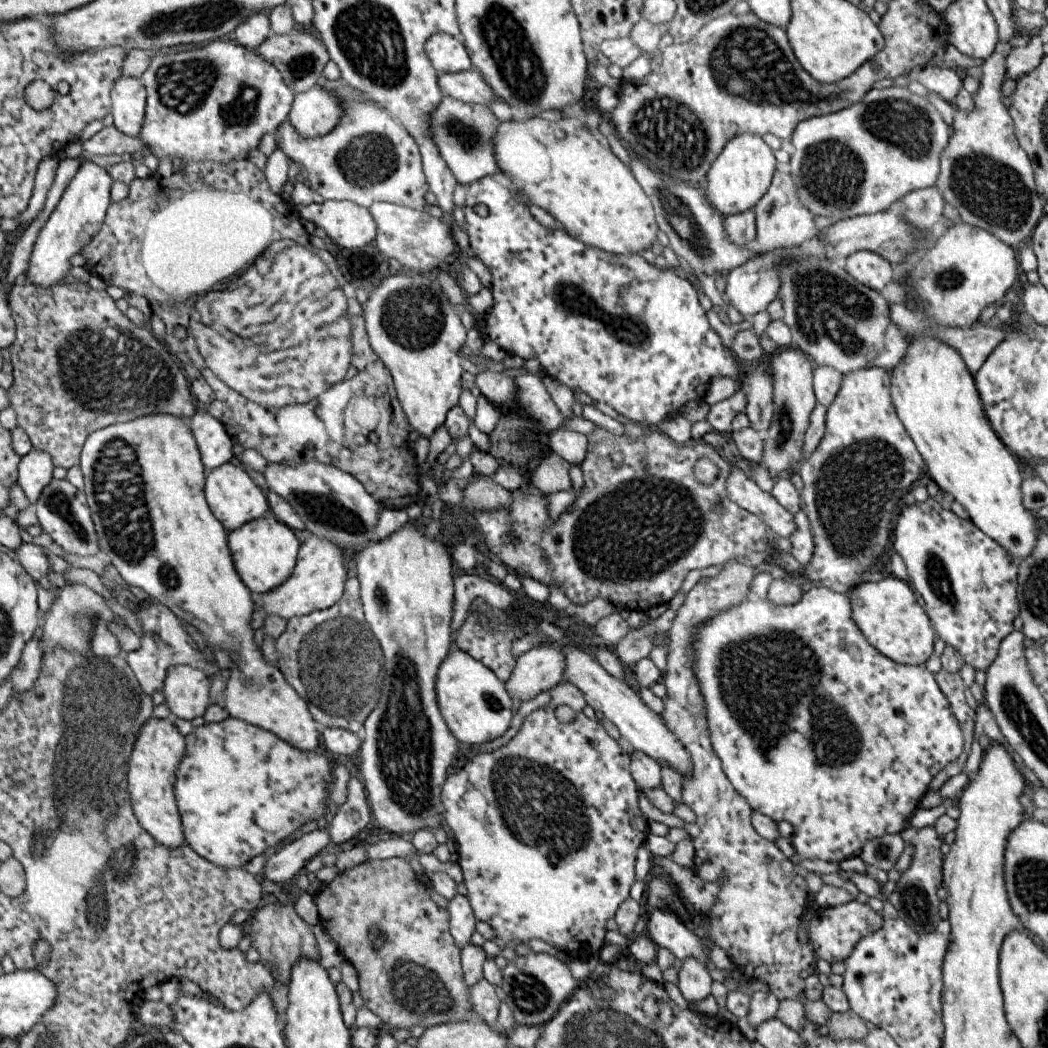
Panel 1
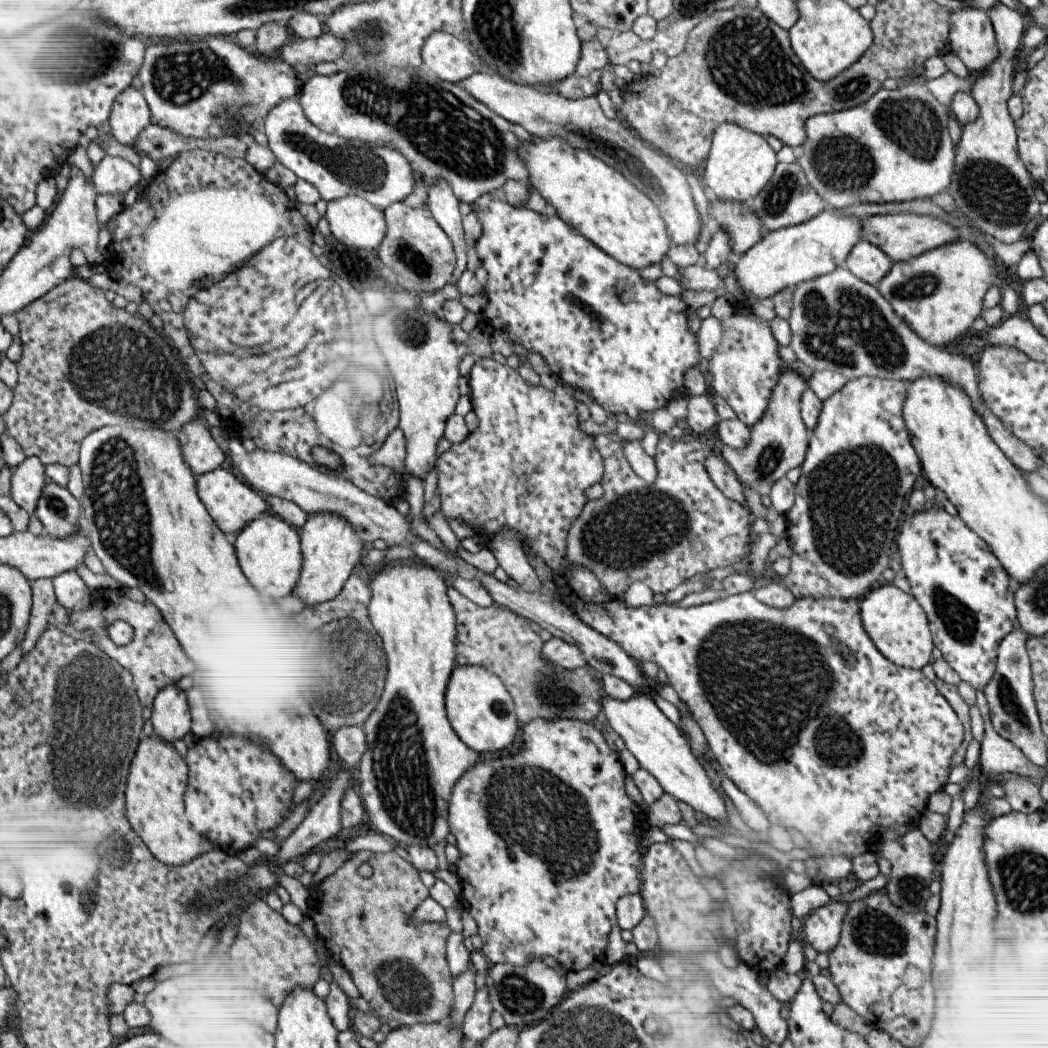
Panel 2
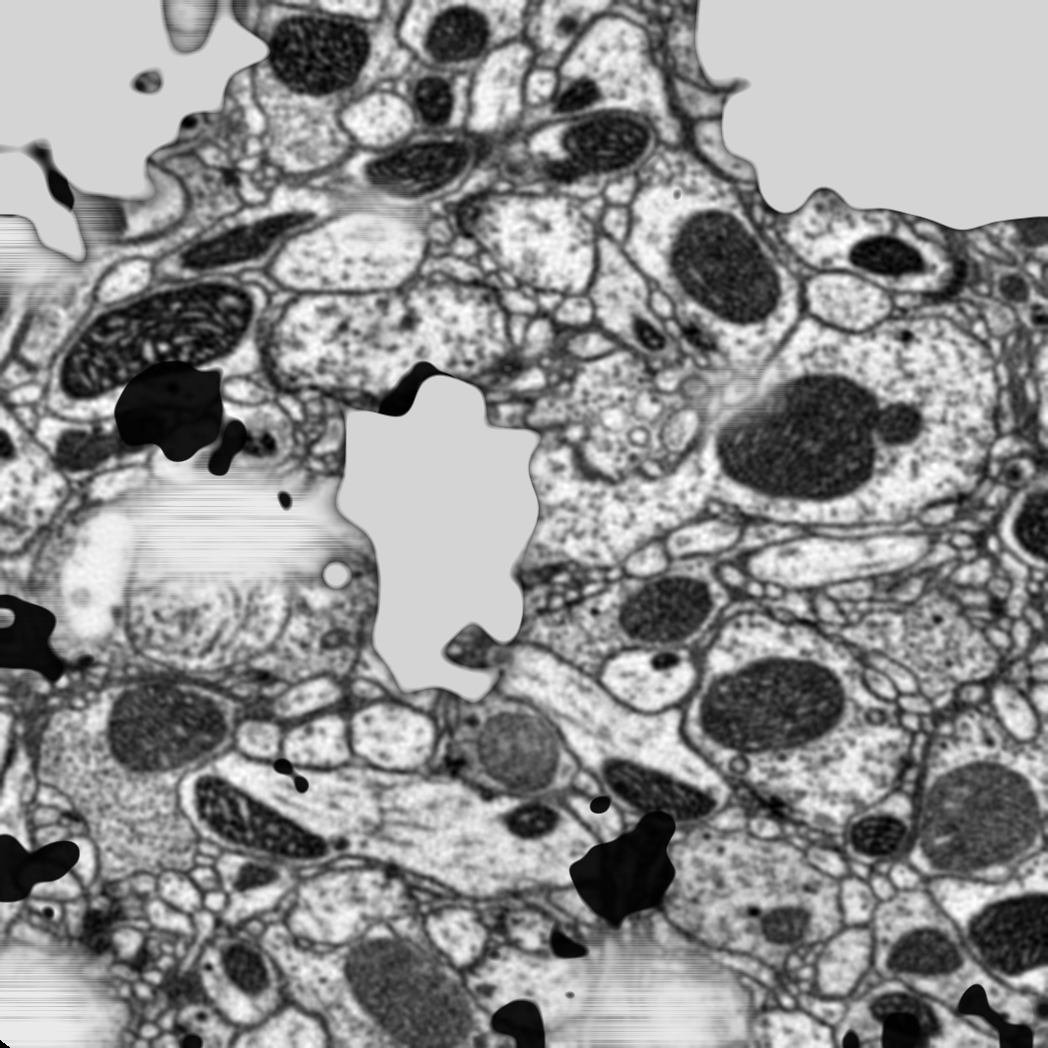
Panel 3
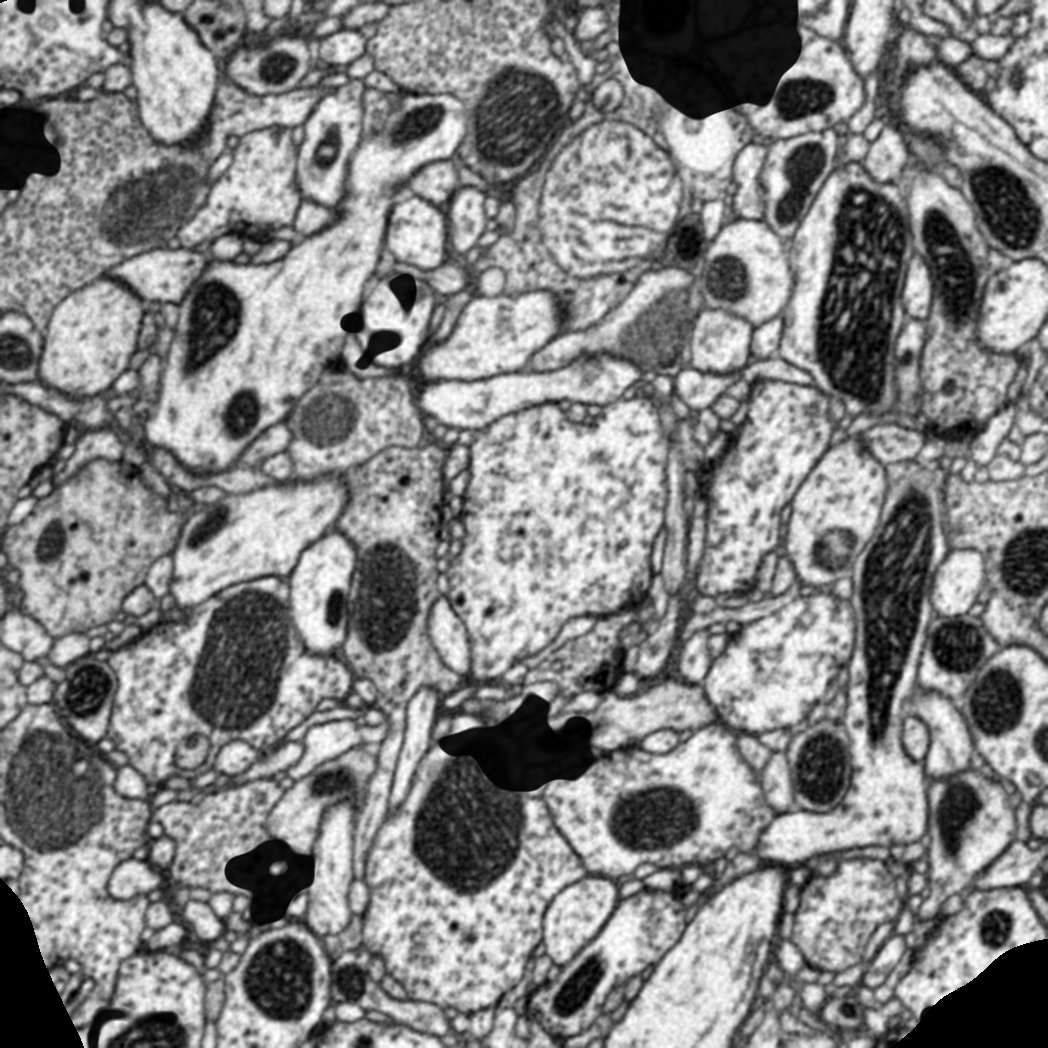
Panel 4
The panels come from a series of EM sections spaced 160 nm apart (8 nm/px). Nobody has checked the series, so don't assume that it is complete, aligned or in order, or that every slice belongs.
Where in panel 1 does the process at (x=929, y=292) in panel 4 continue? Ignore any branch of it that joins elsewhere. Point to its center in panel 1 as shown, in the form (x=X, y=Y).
(x=447, y=55)

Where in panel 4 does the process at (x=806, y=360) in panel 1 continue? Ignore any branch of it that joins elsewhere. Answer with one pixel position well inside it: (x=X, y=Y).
(x=670, y=705)

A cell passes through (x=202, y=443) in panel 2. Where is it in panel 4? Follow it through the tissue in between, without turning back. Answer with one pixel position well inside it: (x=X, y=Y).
(x=436, y=184)

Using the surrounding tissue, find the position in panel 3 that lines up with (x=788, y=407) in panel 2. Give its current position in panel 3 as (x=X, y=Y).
(x=602, y=246)

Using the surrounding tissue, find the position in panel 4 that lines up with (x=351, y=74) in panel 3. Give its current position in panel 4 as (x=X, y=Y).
(x=1003, y=574)

